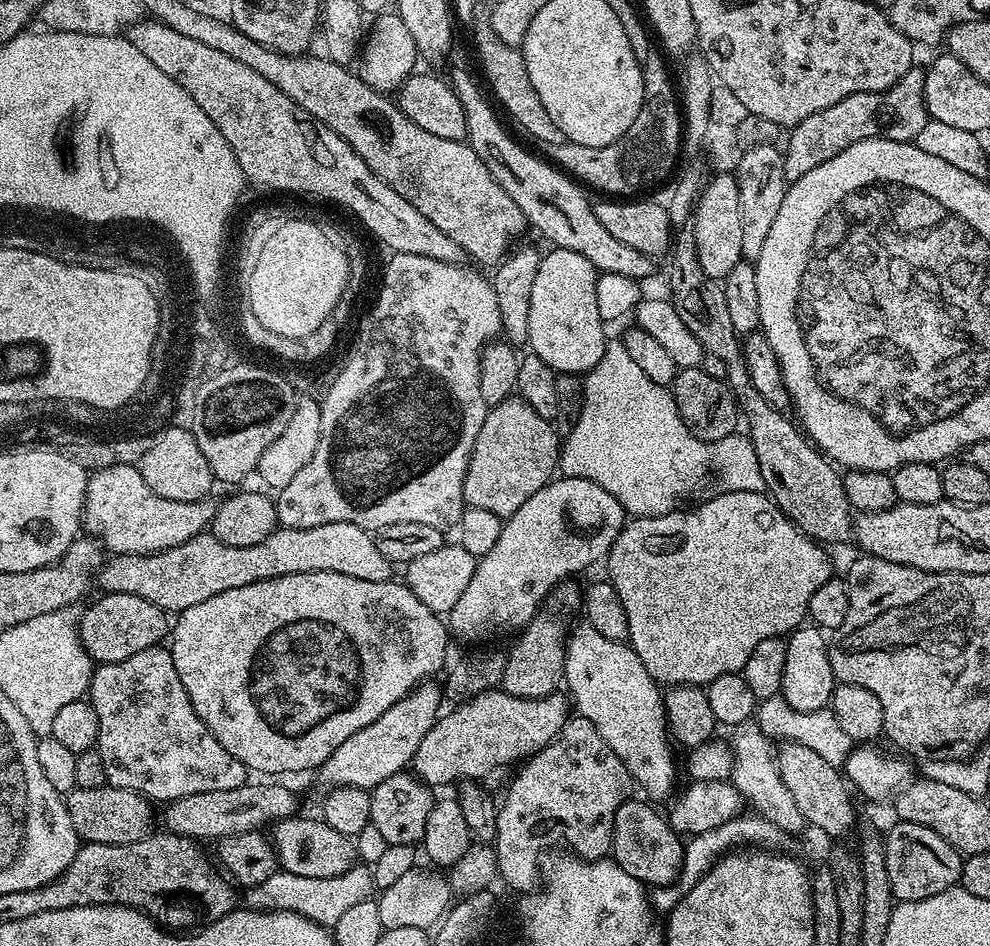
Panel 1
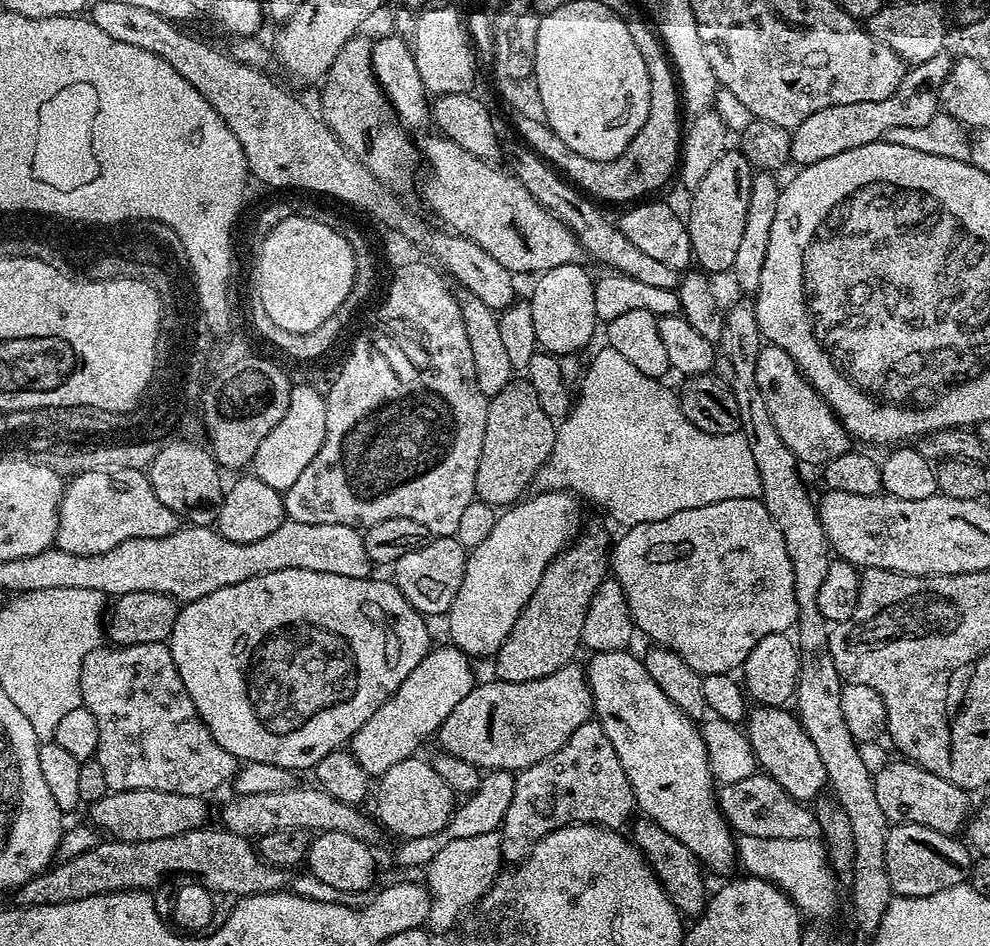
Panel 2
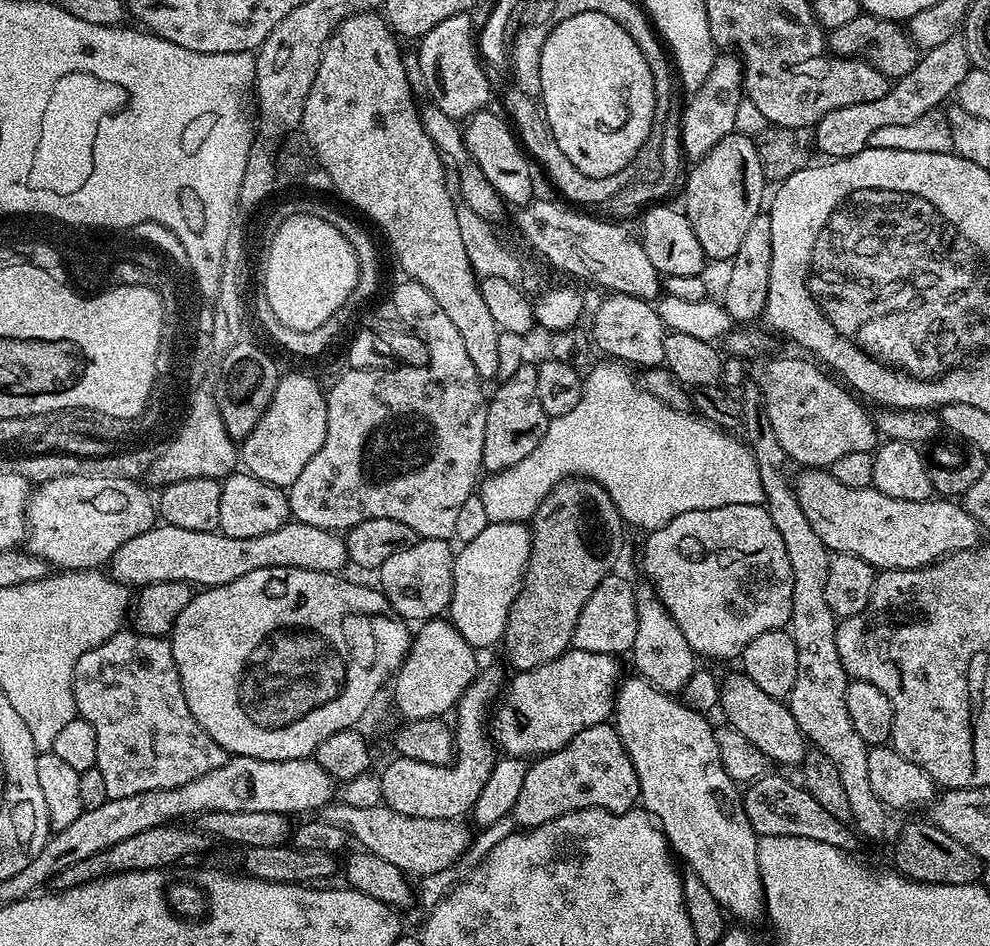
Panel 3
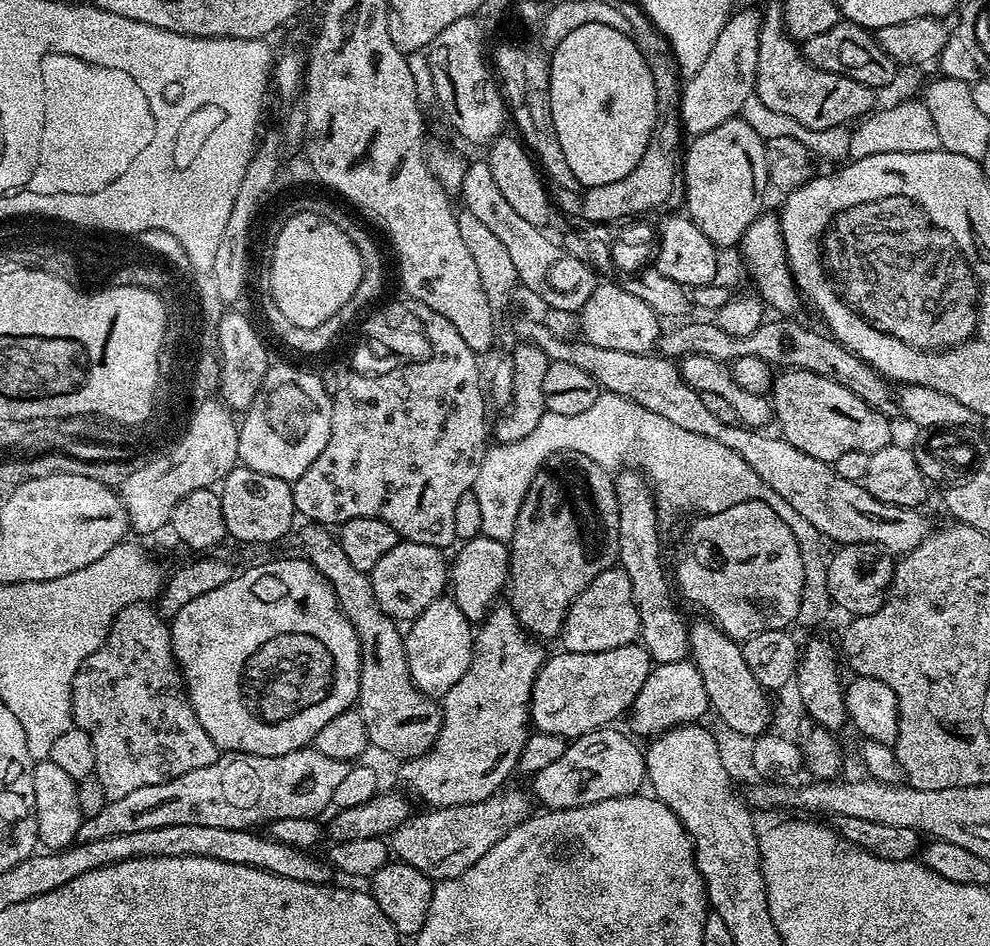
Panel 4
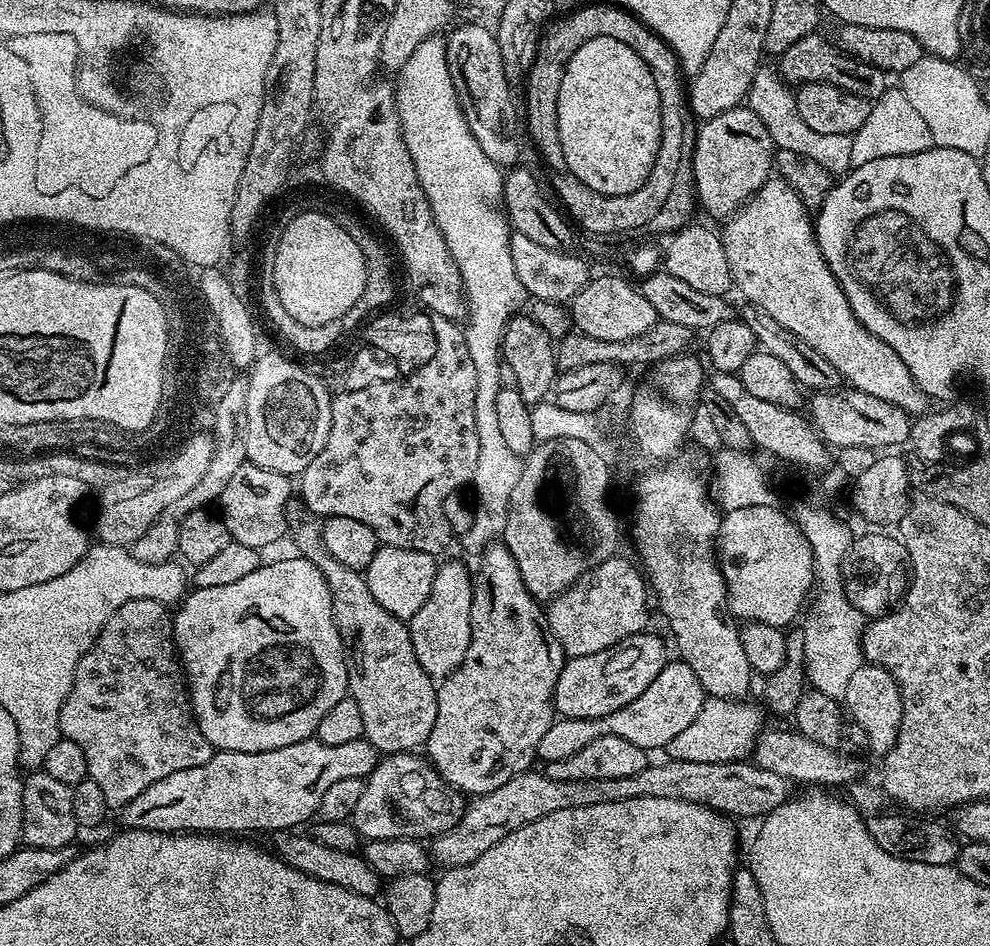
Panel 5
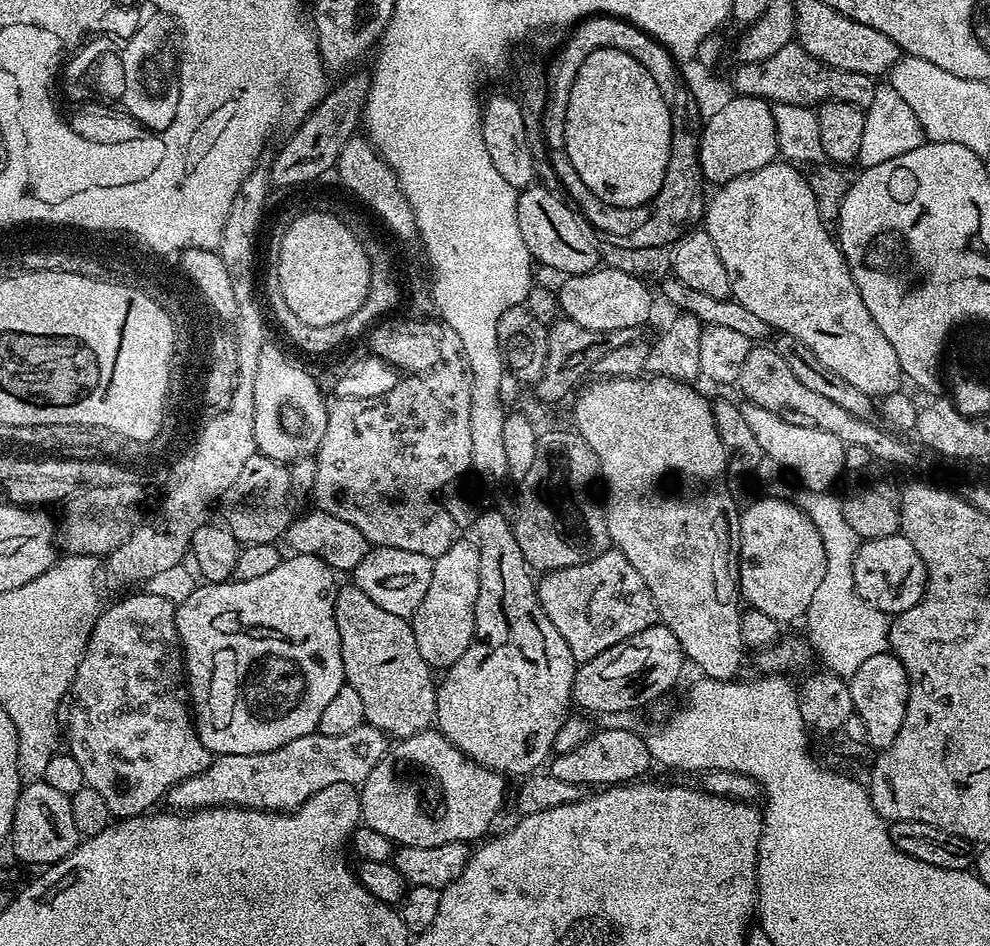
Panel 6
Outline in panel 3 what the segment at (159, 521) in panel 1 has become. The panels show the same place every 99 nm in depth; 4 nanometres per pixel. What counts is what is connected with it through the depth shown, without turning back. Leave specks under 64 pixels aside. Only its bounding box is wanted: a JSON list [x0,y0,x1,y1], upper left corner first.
[27,478,157,572]

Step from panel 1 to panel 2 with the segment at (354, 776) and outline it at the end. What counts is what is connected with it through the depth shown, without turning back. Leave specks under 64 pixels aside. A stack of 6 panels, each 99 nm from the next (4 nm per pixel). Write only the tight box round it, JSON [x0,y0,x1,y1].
[350,646,474,778]

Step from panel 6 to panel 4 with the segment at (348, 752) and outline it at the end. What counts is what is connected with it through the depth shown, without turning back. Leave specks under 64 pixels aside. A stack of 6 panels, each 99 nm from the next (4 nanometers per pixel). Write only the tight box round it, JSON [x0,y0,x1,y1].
[76,746,349,842]

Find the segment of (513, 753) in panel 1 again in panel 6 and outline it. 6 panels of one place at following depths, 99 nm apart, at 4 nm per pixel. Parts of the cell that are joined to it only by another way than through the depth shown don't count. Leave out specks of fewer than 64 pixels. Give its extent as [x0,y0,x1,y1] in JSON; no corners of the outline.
[572,622,686,712]

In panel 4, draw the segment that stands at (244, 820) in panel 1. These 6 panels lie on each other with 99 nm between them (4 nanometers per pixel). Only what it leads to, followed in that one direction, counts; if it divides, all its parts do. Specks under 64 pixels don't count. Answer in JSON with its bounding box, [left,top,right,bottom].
[390,788,534,882]

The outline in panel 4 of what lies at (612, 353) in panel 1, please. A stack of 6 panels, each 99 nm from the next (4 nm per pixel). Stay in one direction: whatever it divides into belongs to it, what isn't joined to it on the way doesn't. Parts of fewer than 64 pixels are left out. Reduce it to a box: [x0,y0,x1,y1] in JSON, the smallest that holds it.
[471,391,833,628]

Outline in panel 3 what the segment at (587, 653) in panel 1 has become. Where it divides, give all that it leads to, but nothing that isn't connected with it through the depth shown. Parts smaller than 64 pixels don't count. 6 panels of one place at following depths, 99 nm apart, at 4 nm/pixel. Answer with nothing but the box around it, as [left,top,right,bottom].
[614,674,766,922]

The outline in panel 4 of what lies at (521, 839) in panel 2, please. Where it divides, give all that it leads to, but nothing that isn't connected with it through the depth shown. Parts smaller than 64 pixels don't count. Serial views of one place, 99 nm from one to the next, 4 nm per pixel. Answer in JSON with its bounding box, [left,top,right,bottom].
[530,726,648,810]

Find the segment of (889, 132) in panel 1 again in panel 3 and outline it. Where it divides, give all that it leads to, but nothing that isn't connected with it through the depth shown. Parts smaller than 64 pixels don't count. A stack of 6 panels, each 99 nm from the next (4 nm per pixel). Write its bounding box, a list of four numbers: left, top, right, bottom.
[814,36,972,160]

